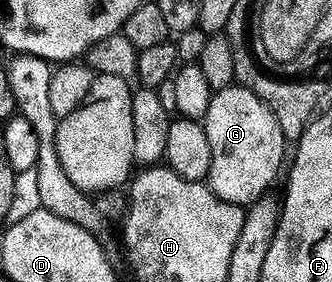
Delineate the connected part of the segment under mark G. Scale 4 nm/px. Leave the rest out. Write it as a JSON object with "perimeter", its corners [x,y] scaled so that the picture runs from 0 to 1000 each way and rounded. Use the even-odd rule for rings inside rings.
{"perimeter":[[[717,298],[645,323],[623,404],[605,422],[617,482],[630,482],[630,610],[620,656],[666,709],[747,734],[795,699],[858,589],[852,543],[867,543],[870,504],[852,486],[834,411],[750,312]]]}

